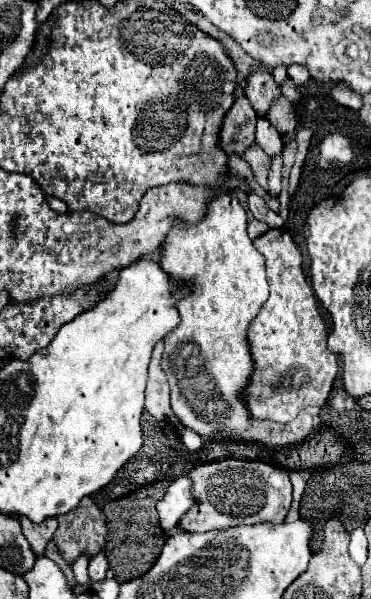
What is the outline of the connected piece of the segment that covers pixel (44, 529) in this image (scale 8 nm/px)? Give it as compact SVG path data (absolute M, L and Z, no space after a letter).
M21 517L19 523L21 523L23 533L25 533L27 541L31 543L35 555L37 555L37 557L45 555L47 543L51 541L53 533L57 531L57 519L49 519L49 521L43 521L41 525L33 525L31 521L25 521L25 517Z

